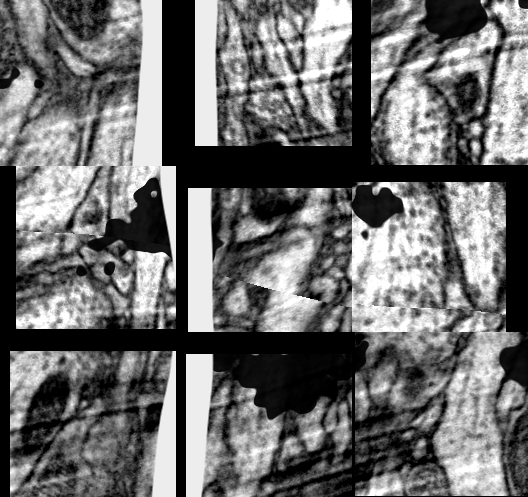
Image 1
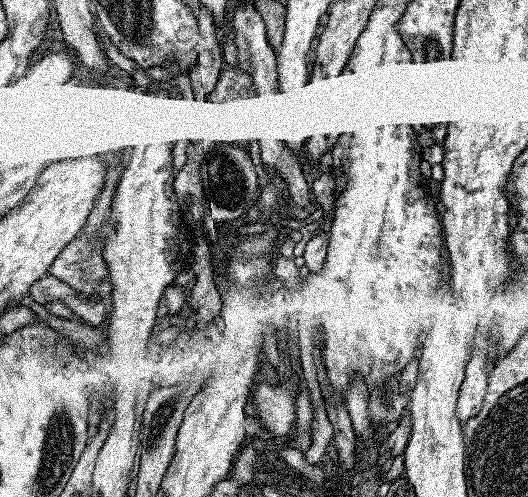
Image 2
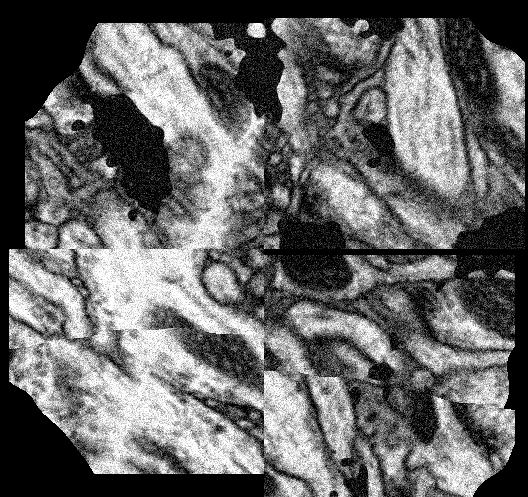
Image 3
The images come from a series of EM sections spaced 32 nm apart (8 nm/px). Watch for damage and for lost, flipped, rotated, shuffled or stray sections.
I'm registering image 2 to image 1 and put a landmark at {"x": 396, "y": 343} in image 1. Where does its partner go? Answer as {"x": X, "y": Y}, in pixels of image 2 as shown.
{"x": 359, "y": 343}

